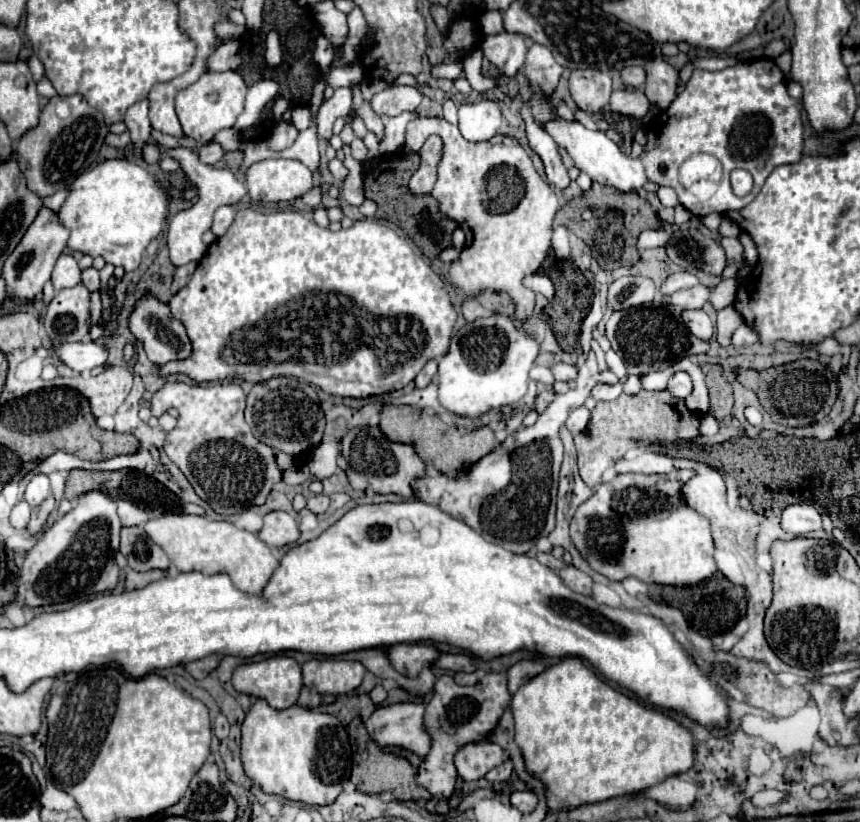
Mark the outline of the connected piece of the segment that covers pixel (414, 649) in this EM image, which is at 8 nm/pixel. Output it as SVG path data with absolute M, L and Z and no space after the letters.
M393 644L385 648L385 652L391 666L409 678L417 678L421 668L433 664L433 660L439 656L439 652L427 644Z

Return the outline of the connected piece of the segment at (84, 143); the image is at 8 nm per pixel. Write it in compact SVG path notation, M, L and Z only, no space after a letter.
M75 94L51 98L41 112L39 126L35 130L29 130L15 148L15 158L27 180L27 188L43 198L65 190L95 162L107 132L109 128L103 122L103 114L91 108L83 96Z

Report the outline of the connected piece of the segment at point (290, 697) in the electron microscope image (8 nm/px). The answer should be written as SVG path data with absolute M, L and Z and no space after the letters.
M273 656L261 662L253 662L253 664L243 664L233 672L233 688L237 692L255 696L265 700L269 706L281 710L281 708L291 708L301 692L301 666L287 656Z

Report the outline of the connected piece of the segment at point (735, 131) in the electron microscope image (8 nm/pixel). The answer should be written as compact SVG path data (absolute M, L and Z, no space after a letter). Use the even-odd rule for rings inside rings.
M771 60L739 64L721 72L705 72L695 68L685 90L671 102L667 112L663 110L657 114L647 126L647 146L641 152L647 180L673 188L679 194L679 202L695 216L741 210L759 194L773 168L801 160L801 108L801 100L787 94L785 76ZM695 152L713 154L723 164L721 184L709 202L697 202L697 198L679 182L679 166ZM661 164L667 166L665 174L659 172ZM735 168L745 168L755 178L753 190L743 198L735 196L729 184L729 174Z

